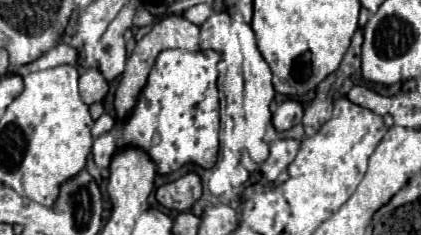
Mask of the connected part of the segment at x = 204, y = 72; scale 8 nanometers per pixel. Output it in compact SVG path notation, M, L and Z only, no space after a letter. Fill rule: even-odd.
M163 50L155 60L147 86L143 88L131 116L115 124L111 132L95 138L93 150L91 150L95 166L107 168L117 148L137 146L137 148L143 148L155 160L159 174L169 174L187 162L195 162L203 168L211 168L217 160L217 150L219 150L219 100L217 100L217 86L215 86L217 60L219 60L219 54L213 50L197 50L197 52Z

